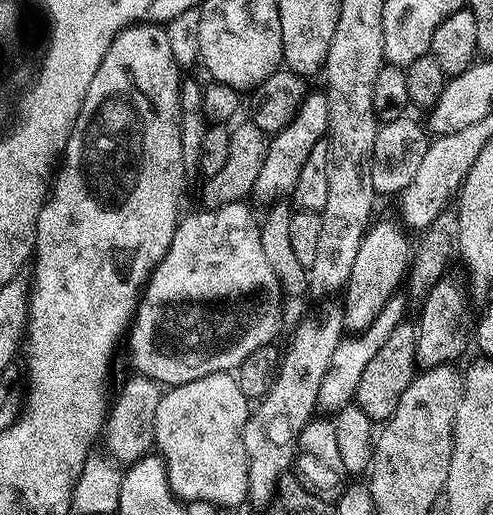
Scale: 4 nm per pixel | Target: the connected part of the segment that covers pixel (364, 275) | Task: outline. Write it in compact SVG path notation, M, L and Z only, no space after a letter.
M377 223L367 230L366 236L360 241L352 273L348 273L348 281L344 288L346 300L341 300L340 303L342 325L350 333L368 329L368 325L372 325L372 321L380 317L380 309L384 309L389 299L395 298L397 291L394 290L397 287L399 290L412 258L412 243L406 240L407 232L399 224Z

